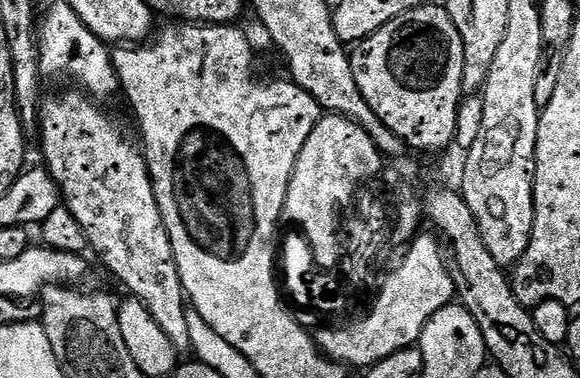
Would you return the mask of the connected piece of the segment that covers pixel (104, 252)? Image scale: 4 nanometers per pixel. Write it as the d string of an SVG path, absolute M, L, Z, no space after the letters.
M72 91L65 97L45 96L40 102L38 138L44 152L43 168L47 169L54 183L60 188L62 205L67 216L76 220L84 232L88 245L100 256L100 261L125 285L131 296L137 297L154 315L154 323L166 331L170 343L178 351L191 350L189 325L186 324L186 306L182 301L184 284L178 275L170 235L164 226L162 211L158 207L152 176L148 174L148 163L144 160L141 146L131 141L120 130L120 125L91 96Z

